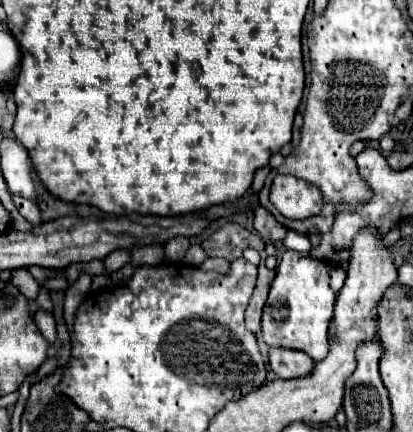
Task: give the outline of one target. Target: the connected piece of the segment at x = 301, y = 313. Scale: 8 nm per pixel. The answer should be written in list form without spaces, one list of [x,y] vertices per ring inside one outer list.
[[[285,251],[263,309],[261,335],[265,345],[297,349],[309,353],[313,361],[321,361],[329,351],[327,327],[333,317],[333,305],[335,293],[329,287],[327,265],[323,261],[313,261],[311,257],[303,257],[297,251]]]

